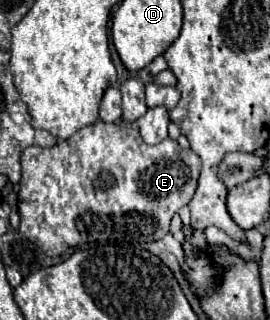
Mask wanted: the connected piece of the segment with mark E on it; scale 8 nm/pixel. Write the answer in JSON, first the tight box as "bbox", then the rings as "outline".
{"bbox":[20,120,200,256],"outline":[[[102,120],[80,128],[68,140],[58,140],[52,148],[28,146],[20,156],[20,164],[20,234],[40,246],[48,256],[62,256],[68,248],[90,242],[154,242],[164,238],[172,216],[190,202],[200,176],[200,158],[196,158],[190,148],[182,150],[178,142],[170,138],[148,146],[136,126],[126,122],[106,124]]]}

